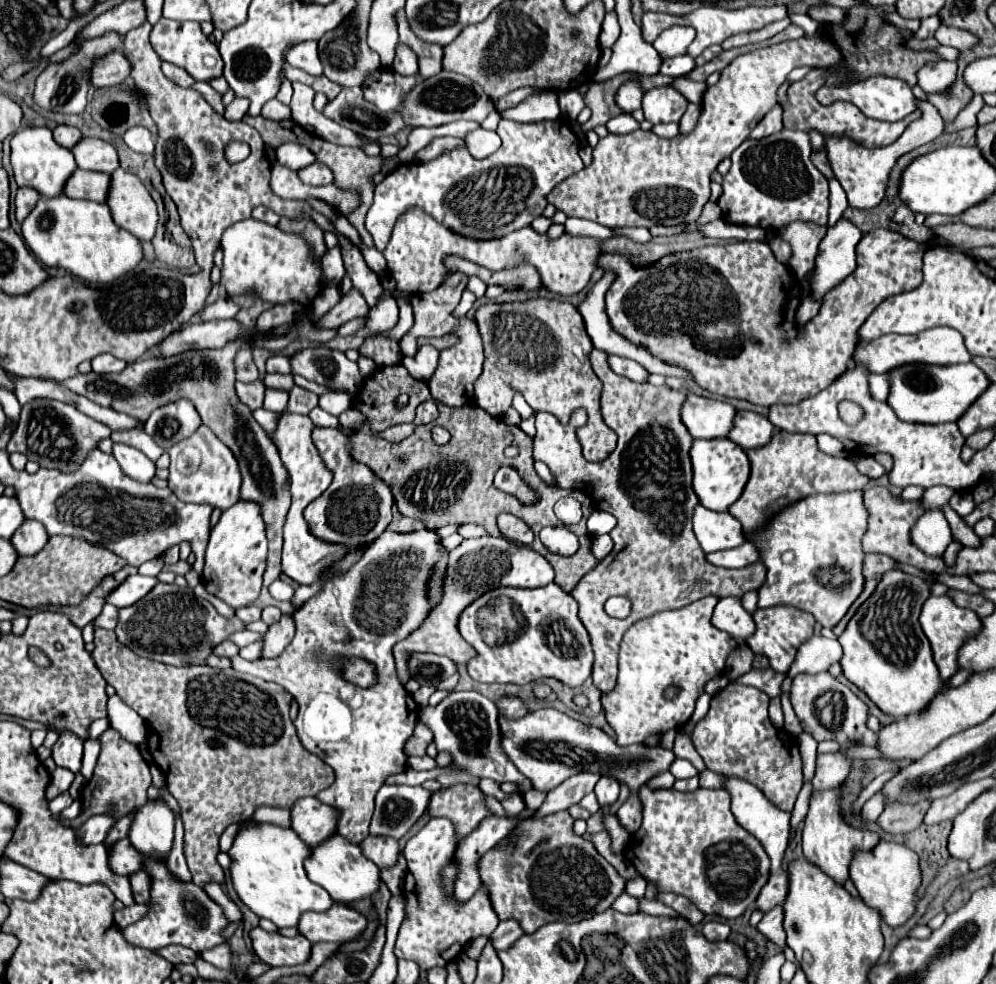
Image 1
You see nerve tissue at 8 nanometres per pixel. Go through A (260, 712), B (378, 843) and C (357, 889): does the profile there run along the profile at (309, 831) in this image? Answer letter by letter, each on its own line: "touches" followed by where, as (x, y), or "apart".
A: touches (301, 798)
B: apart
C: touches (324, 840)

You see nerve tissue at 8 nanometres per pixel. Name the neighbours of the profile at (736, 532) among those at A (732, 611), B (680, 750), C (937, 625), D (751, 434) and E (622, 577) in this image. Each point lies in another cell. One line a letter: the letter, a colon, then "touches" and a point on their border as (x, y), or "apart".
A: apart
B: apart
C: apart
D: apart
E: touches (694, 533)

